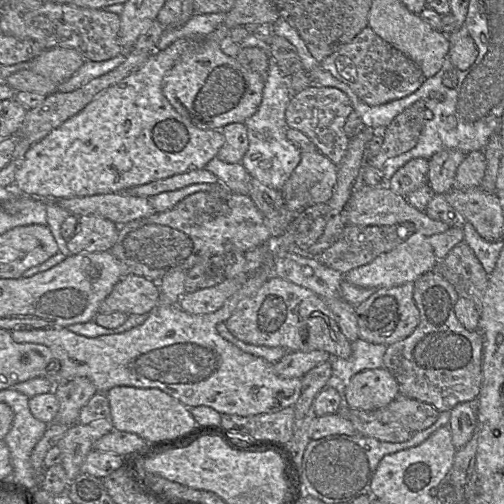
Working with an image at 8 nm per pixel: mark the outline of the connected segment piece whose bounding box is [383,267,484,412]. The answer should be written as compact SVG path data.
M438 267L414 282L414 300L420 311L420 323L407 338L387 345L383 367L396 379L399 394L432 405L439 412L451 411L462 402L476 402L481 386L484 338L479 330L468 331L457 319L455 305L459 295L454 286L438 271Z

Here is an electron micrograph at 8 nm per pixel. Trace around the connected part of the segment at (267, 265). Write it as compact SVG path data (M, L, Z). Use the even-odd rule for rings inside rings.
M272 242L267 243L266 259L260 269L251 274L245 284L234 293L215 312L204 315L191 315L183 311L178 304L171 304L160 298L160 303L148 314L139 326L122 333L89 338L78 335L66 327L47 326L33 328L15 328L10 331L17 343L37 343L51 349L60 361L60 370L55 376L47 376L54 384L76 377L86 377L93 382L99 392L107 393L115 386L136 388L158 388L186 407L208 406L220 414L253 416L275 413L286 407L294 406L301 394L301 378L282 378L274 371L274 365L264 359L253 356L222 338L216 327L225 322L240 302L254 296L260 287L274 275L276 250Z

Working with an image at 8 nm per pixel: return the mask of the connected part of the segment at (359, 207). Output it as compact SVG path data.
M362 186L348 203L348 225L366 226L391 226L410 222L415 226L416 232L430 237L447 231L450 227L441 221L431 219L425 211L420 211L411 206L406 197L393 192L385 186Z

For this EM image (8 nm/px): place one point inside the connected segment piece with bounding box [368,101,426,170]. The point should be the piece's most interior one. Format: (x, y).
(402, 134)

